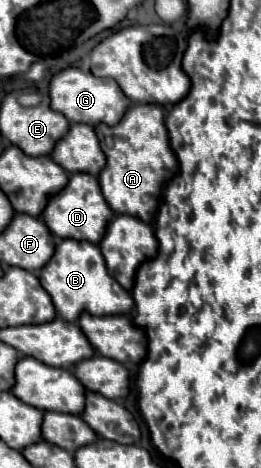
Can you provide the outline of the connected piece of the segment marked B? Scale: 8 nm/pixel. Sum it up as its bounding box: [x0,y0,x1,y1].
[39,240,135,322]

